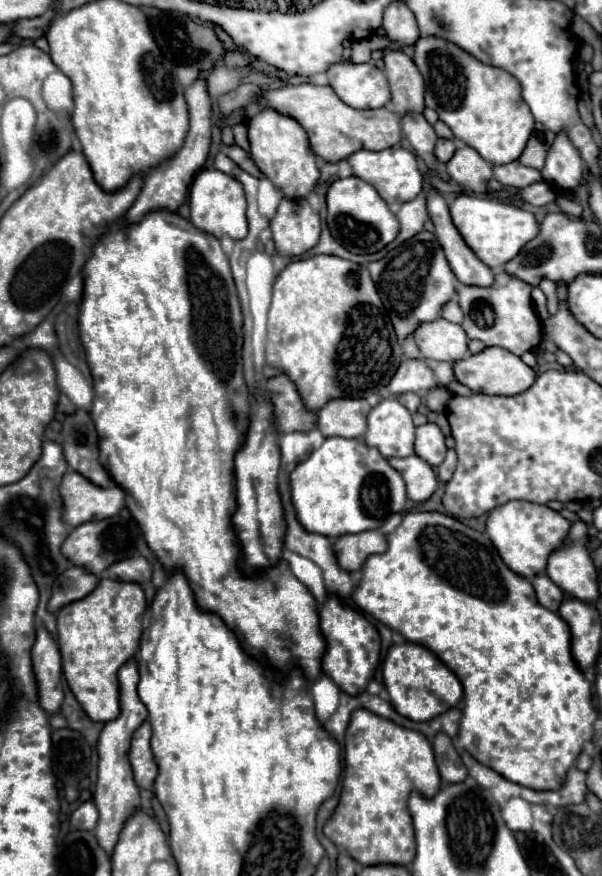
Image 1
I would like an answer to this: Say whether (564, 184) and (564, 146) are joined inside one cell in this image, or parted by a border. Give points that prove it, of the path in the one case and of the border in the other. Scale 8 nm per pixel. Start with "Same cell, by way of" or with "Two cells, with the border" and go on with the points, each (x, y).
Same cell, by way of (570, 165)

